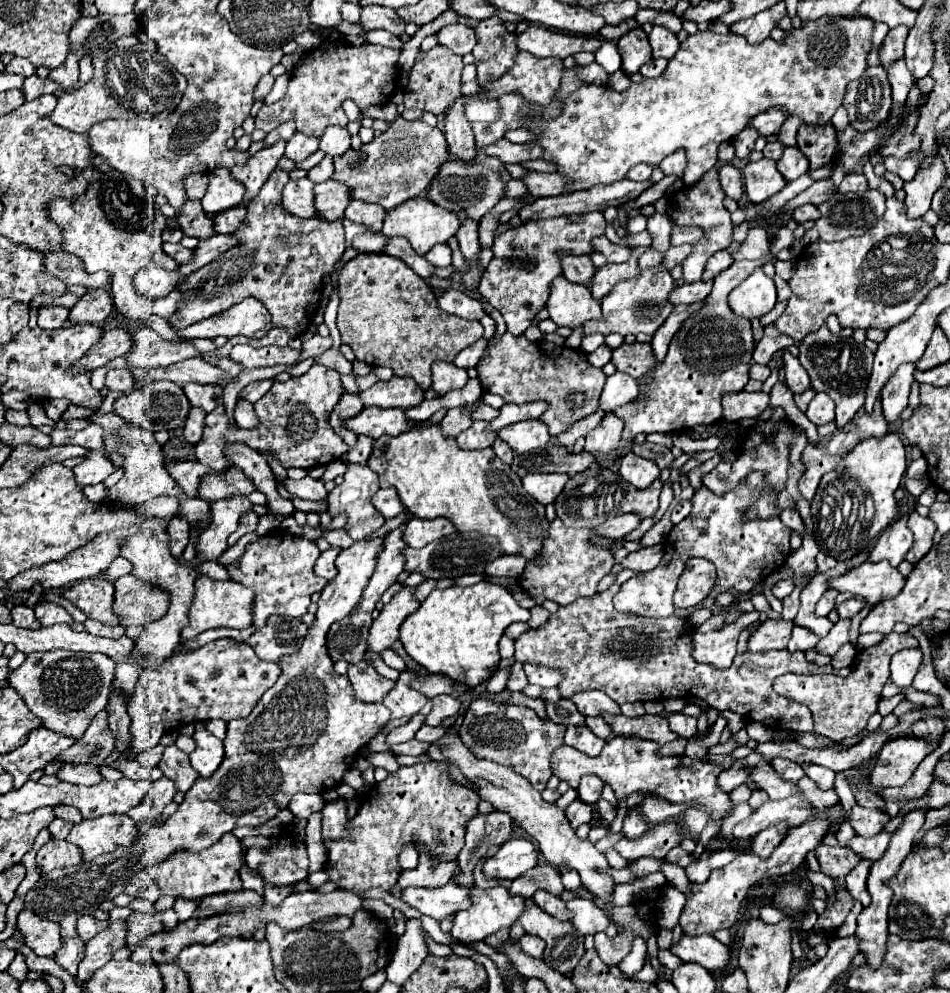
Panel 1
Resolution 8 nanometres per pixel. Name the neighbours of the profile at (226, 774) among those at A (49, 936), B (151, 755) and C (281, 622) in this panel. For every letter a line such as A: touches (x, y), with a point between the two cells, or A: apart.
A: touches (51, 921)
B: apart
C: touches (298, 649)

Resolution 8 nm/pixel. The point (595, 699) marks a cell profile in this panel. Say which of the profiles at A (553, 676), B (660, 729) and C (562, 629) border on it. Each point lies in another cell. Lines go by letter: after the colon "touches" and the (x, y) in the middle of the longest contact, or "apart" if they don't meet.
A: apart
B: touches (611, 714)
C: touches (598, 690)

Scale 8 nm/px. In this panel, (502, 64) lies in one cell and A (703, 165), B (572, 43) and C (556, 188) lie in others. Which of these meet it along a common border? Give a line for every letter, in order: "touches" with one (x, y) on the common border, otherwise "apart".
A: touches (504, 73)
B: touches (516, 43)
C: apart

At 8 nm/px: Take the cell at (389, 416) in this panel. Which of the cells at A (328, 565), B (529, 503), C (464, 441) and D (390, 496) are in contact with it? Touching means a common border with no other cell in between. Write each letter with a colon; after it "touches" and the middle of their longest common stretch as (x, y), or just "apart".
A: apart
B: touches (397, 434)
C: apart
D: apart

